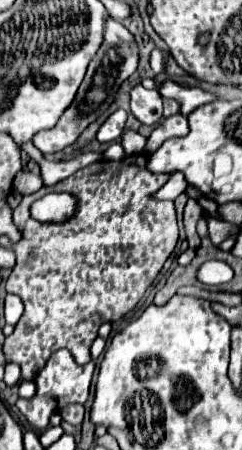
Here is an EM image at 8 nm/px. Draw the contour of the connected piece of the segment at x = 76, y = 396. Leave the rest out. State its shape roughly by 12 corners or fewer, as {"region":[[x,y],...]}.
{"region":[[67,349],[35,377],[36,395],[16,407],[36,431],[68,403],[86,403],[94,361]]}

